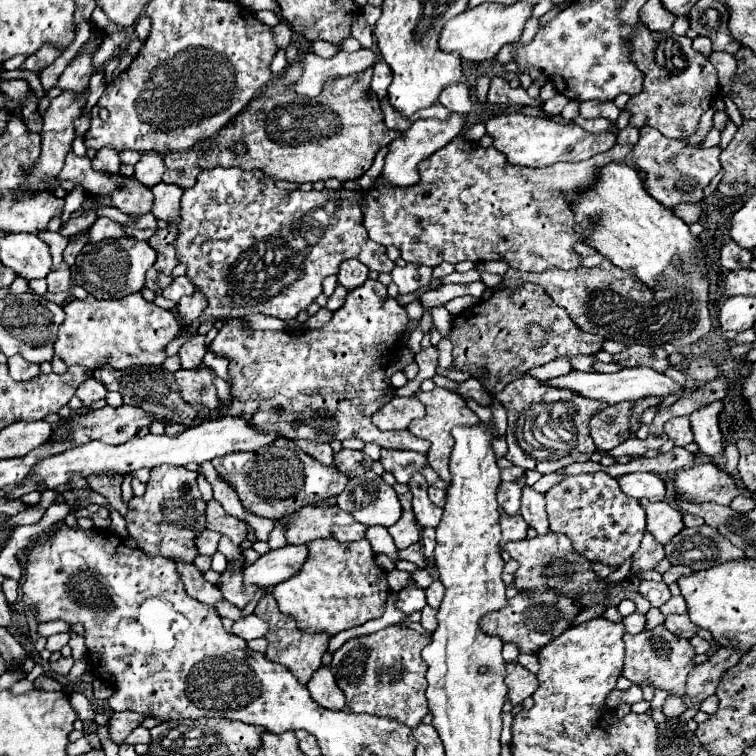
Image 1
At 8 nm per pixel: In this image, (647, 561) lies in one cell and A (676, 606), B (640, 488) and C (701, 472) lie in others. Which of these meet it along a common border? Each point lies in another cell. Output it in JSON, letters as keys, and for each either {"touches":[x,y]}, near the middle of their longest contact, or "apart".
{"A":"apart","B":"apart","C":"apart"}

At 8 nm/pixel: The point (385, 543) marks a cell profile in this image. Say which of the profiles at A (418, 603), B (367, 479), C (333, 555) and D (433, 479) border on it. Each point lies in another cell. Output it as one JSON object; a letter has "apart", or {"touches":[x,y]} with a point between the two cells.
{"A":"apart","B":{"touches":[378,525]},"C":{"touches":[370,545]},"D":"apart"}

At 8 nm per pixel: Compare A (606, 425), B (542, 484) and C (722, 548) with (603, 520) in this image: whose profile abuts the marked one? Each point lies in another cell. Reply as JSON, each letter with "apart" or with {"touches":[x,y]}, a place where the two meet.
{"A":"apart","B":{"touches":[553,485]},"C":"apart"}

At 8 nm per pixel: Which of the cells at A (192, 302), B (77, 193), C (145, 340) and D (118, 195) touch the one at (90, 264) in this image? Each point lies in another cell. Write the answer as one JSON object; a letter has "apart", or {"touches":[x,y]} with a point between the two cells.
{"A":"apart","B":"apart","C":{"touches":[113,298]},"D":"apart"}

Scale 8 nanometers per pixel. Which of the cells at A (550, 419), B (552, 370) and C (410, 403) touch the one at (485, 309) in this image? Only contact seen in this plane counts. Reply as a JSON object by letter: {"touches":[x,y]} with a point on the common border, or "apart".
{"A":{"touches":[511,381]},"B":{"touches":[549,361]},"C":"apart"}

